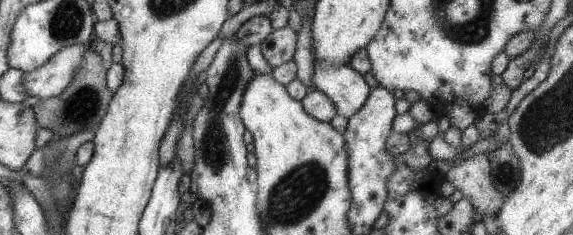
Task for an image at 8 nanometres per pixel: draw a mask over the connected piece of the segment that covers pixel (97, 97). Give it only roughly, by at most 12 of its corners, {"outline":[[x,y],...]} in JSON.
{"outline":[[92,46],[58,96],[32,108],[65,137],[96,129],[113,92]]}

